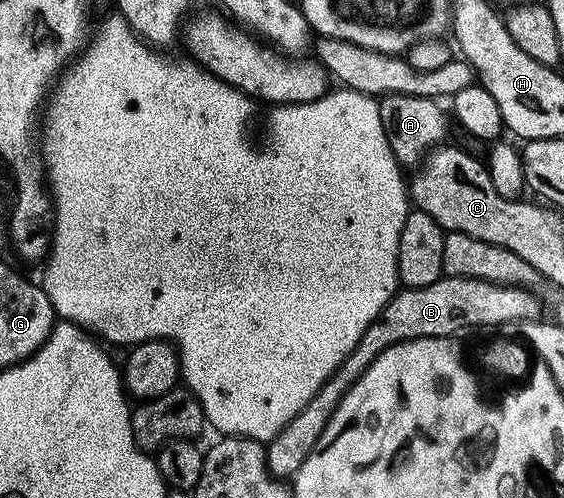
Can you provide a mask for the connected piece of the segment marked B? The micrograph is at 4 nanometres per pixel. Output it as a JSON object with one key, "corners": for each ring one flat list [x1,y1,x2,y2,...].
{"corners":[[448,276,435,280,435,284,427,284,427,288,398,289,383,312,375,316,367,332,363,332,359,344,355,344,347,360,343,360,343,364,339,364,336,372,325,381,323,388,307,400,303,412,292,418,265,446,265,459,274,478,289,480,297,475,307,456,311,456,319,436,323,436,323,428,327,428,345,393,389,346,412,338,453,338,453,330,460,326,501,326,504,322,524,324,540,315,537,313,541,306,533,293,532,289,524,286,500,286,498,282]]}

